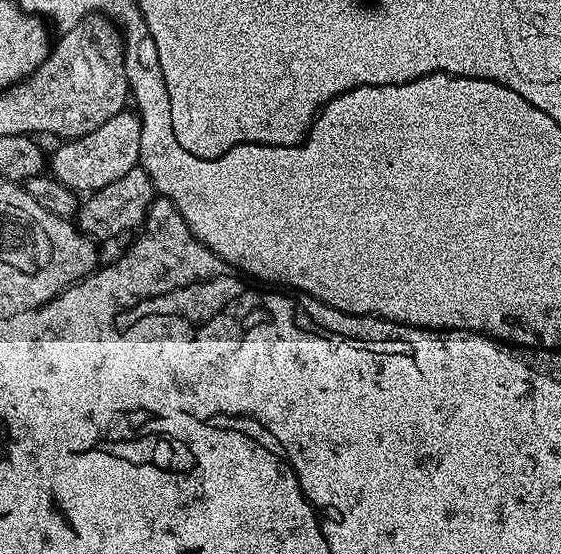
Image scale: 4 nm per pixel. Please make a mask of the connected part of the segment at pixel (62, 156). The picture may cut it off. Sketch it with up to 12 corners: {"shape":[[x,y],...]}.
{"shape":[[125,109],[50,155],[79,194],[138,167],[140,116]]}

